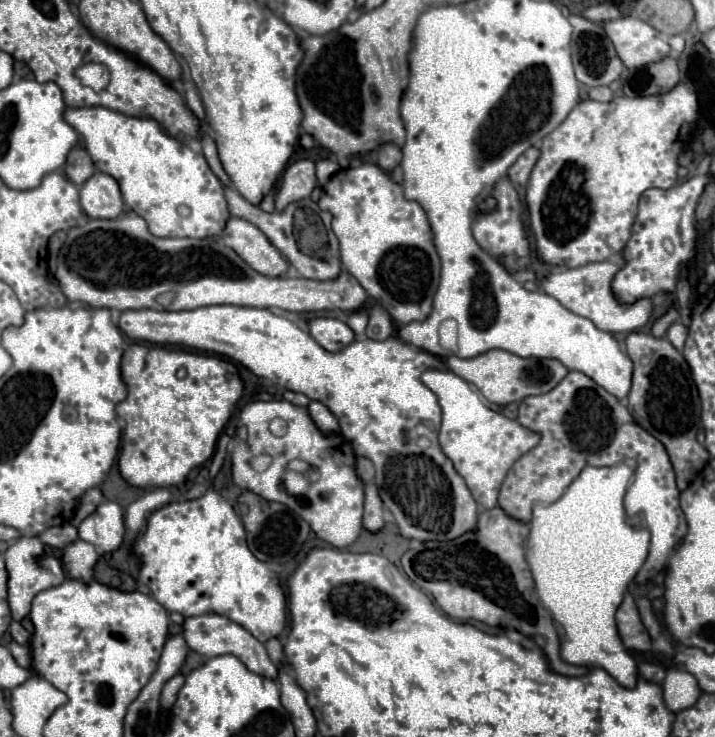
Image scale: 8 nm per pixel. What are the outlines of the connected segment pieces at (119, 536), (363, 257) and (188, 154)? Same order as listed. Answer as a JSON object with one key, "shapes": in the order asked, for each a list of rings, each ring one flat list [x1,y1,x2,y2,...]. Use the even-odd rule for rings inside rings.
{"shapes":[[[103,501,87,519,83,519,79,537,105,553,115,551,125,537,123,509,115,501]],[[363,163,359,167,341,169,339,173,335,173,323,187,319,205,333,215,333,231,339,239,343,269,349,269,349,273,357,277,369,297,379,301,401,325,407,325,411,321,423,321,431,313,431,303,439,285,441,267,439,255,431,241,425,211,415,201,407,201,403,195,403,187,373,163]],[[81,107,81,109,65,109,65,121,73,125,73,129,85,139,85,147,95,163,95,167,107,175,111,175,121,189,123,201,147,221,149,231,155,237,213,237,219,235,229,219,227,201,223,195,223,187,219,179,209,169,203,153,195,153,185,143,169,135,159,121,151,117,129,117,119,111,111,111,105,107]]]}

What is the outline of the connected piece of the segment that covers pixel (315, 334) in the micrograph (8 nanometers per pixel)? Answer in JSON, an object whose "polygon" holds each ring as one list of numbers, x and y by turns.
{"polygon":[[315,317,307,323,309,335,325,349,337,351,349,345,355,339,355,333,347,327,347,323,331,317]]}

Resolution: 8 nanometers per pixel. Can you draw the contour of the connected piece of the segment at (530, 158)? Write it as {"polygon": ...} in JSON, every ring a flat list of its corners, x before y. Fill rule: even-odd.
{"polygon":[[535,147,527,149,527,151,515,161,515,165,509,169,509,179,511,179,511,183,513,183,513,185,525,185,527,179,529,179,529,175,531,175,533,165,537,163,537,159,539,159,539,149,535,149]]}

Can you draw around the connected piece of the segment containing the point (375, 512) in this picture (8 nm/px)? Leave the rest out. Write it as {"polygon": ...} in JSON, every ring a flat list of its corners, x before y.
{"polygon":[[365,483,365,513,363,527,369,531,379,531,383,527,383,501,377,495,375,483]]}

